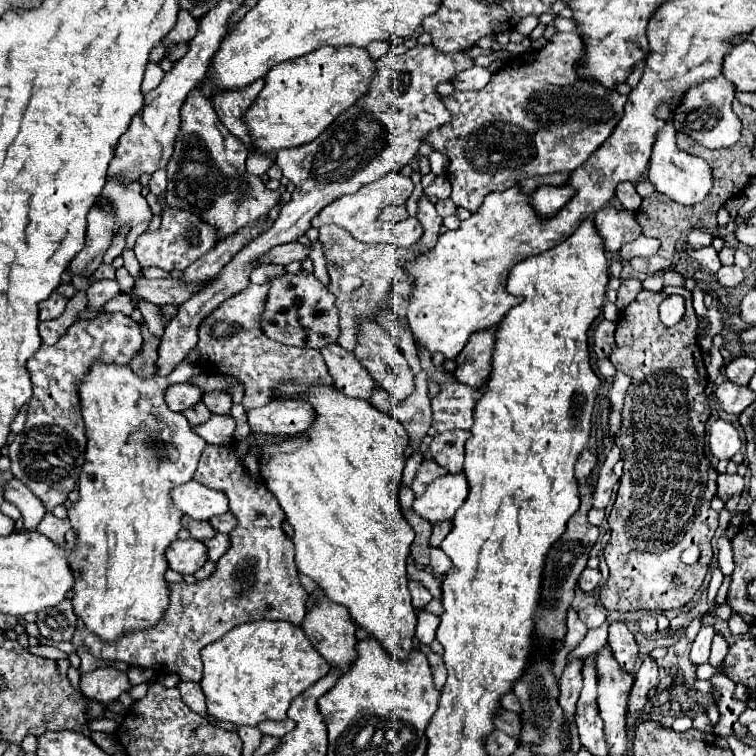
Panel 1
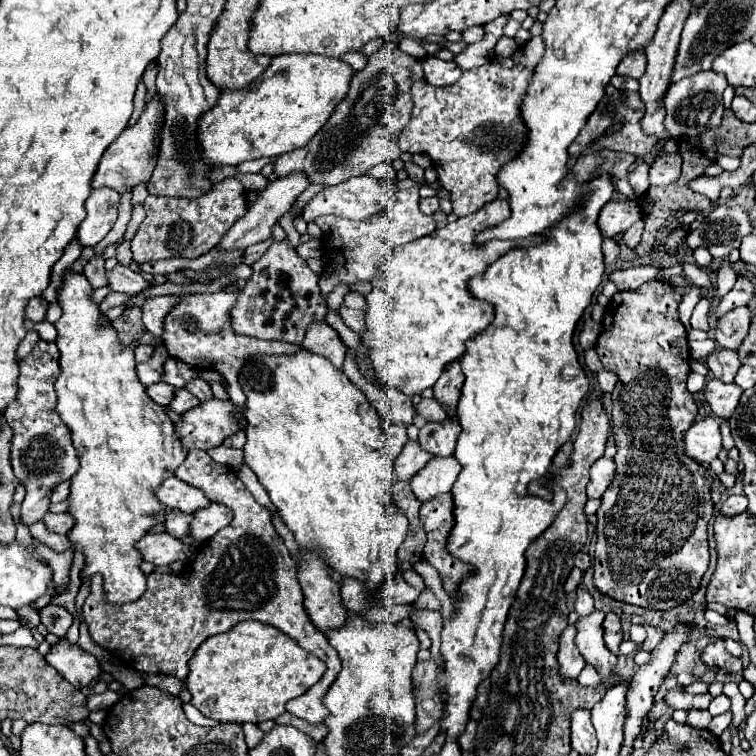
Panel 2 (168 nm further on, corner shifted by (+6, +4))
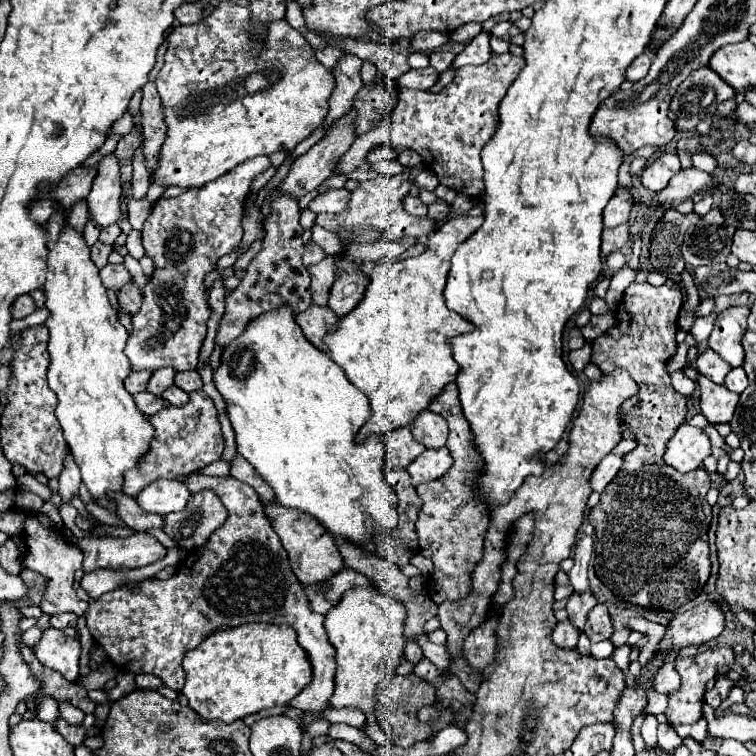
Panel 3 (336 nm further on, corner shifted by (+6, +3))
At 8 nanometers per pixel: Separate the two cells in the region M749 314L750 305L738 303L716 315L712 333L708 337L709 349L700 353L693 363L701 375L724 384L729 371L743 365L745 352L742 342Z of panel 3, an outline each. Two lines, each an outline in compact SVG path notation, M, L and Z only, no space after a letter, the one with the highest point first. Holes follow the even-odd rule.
M740 304L725 309L716 315L708 345L721 355L732 368L743 365L745 352L742 345L744 332L748 327L750 305Z
M710 348L698 355L693 366L698 369L701 375L718 384L724 384L726 375L732 369L731 365L724 361L719 353Z

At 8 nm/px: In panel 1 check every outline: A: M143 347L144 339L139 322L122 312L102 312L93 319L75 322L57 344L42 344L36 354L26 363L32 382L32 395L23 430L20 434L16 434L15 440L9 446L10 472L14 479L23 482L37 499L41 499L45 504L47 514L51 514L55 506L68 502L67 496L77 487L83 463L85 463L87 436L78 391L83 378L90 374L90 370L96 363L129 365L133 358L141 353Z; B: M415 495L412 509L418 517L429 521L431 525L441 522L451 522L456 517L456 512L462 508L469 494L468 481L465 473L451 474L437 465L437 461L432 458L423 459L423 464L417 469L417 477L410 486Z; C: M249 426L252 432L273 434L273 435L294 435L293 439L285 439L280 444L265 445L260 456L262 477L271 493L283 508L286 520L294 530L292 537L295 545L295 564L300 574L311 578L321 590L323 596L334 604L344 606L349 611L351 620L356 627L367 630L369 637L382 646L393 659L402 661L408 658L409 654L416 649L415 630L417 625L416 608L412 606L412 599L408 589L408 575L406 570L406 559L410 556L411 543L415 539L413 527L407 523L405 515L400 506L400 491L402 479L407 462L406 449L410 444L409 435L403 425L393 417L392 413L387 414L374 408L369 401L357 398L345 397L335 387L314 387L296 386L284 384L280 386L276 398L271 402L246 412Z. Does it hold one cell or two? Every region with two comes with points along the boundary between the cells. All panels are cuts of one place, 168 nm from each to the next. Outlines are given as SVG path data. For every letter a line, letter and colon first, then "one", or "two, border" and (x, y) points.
A: one
B: two, border (447, 472), (445, 475), (437, 477), (419, 496), (415, 497)
C: two, border (276, 397), (291, 398), (299, 396), (304, 398), (316, 414), (308, 429), (294, 436)

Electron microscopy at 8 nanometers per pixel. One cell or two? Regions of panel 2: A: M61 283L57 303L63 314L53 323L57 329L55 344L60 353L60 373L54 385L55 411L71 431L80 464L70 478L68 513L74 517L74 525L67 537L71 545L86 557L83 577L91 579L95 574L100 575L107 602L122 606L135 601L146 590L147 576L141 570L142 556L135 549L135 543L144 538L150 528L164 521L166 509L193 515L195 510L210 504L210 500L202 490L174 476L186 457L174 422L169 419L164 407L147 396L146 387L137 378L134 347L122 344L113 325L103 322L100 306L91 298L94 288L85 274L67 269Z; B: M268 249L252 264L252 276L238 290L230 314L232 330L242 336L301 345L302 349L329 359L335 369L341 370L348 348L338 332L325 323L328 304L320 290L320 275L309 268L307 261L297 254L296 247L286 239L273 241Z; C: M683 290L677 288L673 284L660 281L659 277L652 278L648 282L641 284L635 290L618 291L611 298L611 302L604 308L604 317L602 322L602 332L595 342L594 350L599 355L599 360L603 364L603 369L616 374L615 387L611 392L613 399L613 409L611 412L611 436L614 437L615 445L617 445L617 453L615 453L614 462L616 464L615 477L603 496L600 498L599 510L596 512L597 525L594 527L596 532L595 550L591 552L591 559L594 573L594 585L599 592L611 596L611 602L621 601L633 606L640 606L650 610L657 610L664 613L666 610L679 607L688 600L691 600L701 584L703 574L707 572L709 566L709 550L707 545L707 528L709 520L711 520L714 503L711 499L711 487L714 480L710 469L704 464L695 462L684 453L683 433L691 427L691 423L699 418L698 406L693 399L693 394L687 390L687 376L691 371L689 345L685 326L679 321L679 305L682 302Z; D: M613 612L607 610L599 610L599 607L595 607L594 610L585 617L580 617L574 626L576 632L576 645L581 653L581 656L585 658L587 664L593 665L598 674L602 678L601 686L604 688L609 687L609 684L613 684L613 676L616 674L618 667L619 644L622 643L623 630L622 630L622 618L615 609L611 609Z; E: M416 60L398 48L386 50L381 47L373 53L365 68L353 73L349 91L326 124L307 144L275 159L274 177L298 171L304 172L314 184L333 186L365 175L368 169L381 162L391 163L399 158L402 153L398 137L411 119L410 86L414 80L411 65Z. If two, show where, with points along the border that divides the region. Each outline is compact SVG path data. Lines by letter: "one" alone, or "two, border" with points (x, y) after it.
A: two, border (173, 476), (167, 477), (153, 492), (166, 508)
B: two, border (324, 321), (313, 321), (306, 328), (301, 344)
C: one
D: two, border (605, 610), (601, 622), (604, 645), (615, 655)
E: one

